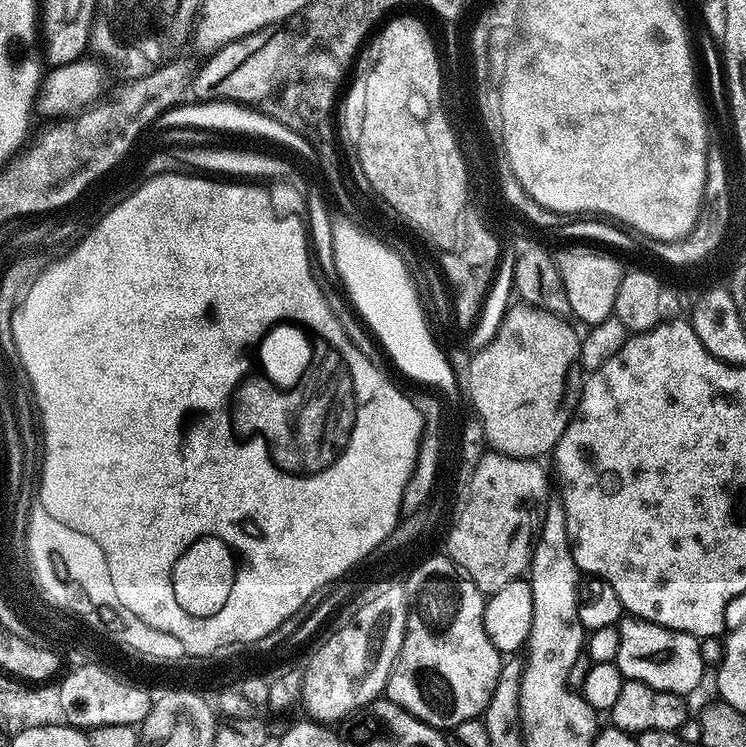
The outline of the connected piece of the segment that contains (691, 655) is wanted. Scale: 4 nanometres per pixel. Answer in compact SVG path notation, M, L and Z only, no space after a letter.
M635 618L621 619L618 627L620 641L614 663L625 680L646 682L646 686L654 686L654 690L666 690L683 697L703 682L704 652L697 637Z

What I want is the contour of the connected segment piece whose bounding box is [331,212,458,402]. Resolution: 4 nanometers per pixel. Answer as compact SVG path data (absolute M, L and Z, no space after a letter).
M340 212L332 216L335 268L351 302L404 375L428 386L438 386L448 401L454 401L458 396L454 368L428 328L416 284L403 258L391 245L376 244L358 230L352 232L352 228Z

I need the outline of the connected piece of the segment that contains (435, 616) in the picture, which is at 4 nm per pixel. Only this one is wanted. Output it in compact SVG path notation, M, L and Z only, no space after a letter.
M444 554L432 556L422 561L413 572L409 571L405 579L405 590L409 594L409 612L400 647L402 654L390 670L387 699L393 700L402 706L402 710L437 730L447 730L458 726L458 722L477 719L490 702L494 686L498 686L502 667L502 653L486 634L485 593L480 592L478 586L474 586L474 582Z

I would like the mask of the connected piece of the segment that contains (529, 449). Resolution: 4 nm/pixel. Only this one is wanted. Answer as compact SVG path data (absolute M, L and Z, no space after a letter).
M516 302L489 344L471 353L468 400L493 453L540 460L562 438L576 411L582 387L580 336L568 322L550 310Z

